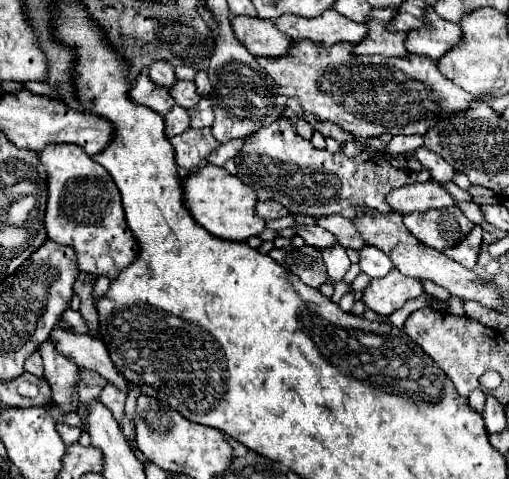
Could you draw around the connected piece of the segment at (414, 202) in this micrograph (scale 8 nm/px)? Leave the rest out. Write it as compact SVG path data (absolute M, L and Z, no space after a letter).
M436 180L416 182L410 186L402 186L390 192L388 204L402 214L408 212L426 212L432 208L448 208L454 206L454 196Z

